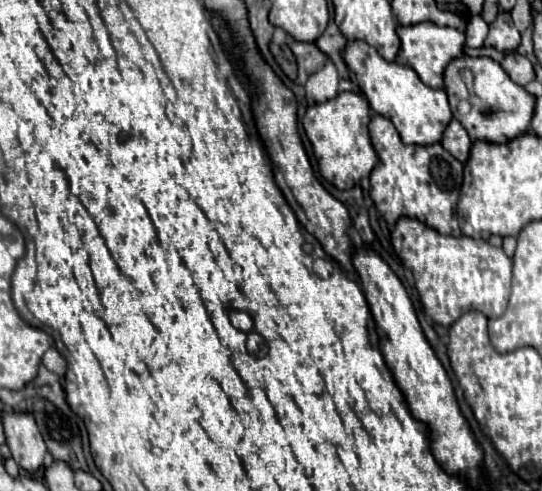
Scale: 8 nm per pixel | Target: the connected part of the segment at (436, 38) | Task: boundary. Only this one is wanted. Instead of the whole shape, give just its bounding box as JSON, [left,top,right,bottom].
[395,23,465,89]

